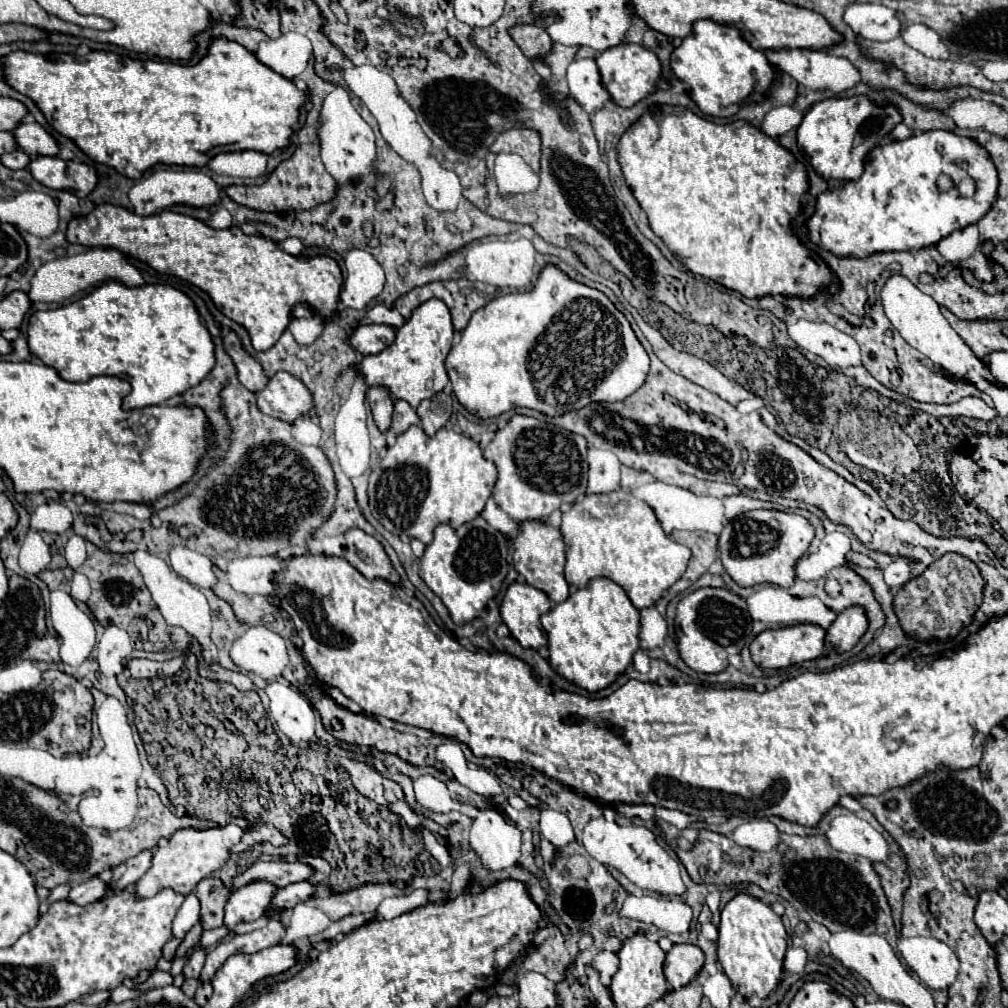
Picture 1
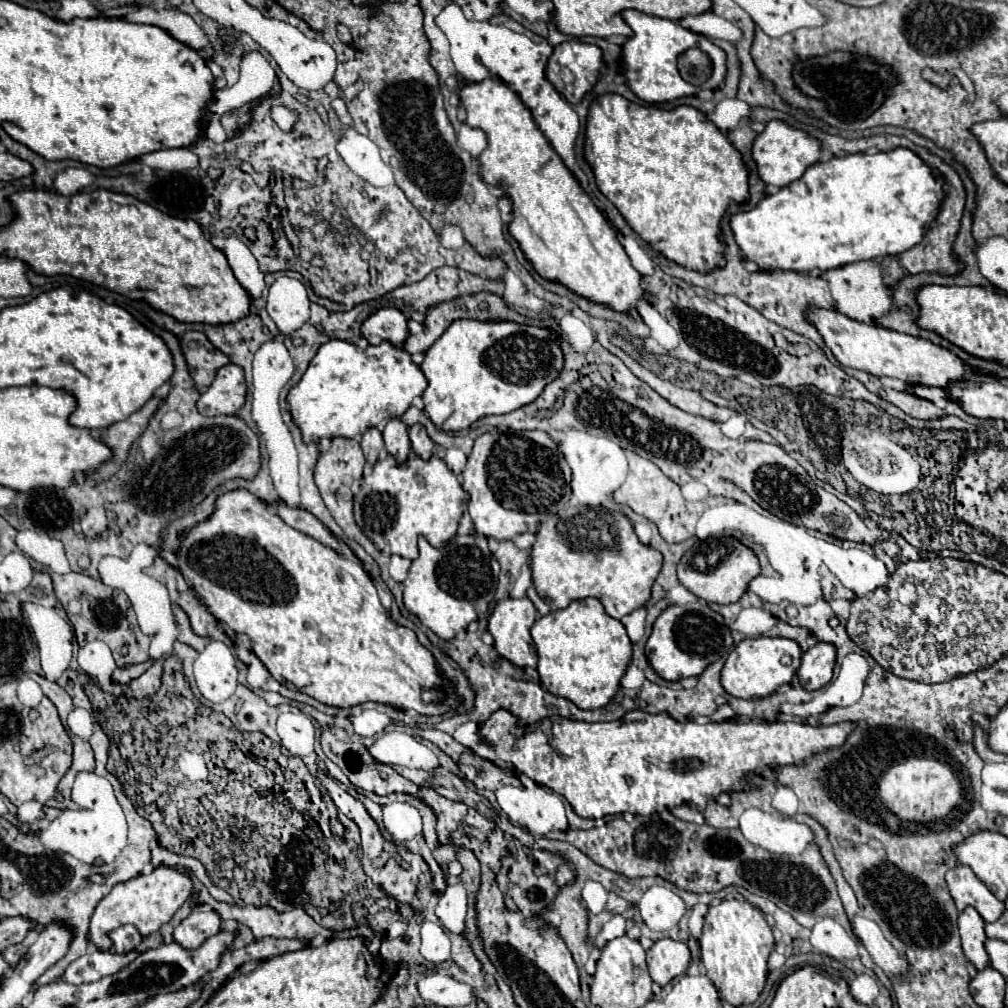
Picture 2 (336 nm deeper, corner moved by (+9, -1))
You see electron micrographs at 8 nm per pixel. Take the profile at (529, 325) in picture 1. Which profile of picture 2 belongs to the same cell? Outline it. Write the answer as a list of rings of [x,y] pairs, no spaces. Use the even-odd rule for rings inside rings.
[[[458,319],[426,351],[424,361],[420,363],[420,369],[428,381],[428,387],[422,393],[424,413],[442,431],[468,429],[480,417],[510,413],[518,407],[532,403],[542,393],[544,385],[558,375],[558,371],[562,369],[562,363],[564,363],[564,357],[560,351],[558,335],[548,329],[524,327],[512,321]]]

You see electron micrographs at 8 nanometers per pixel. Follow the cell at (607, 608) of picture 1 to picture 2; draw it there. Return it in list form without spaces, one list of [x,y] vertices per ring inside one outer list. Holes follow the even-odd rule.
[[[598,599],[572,601],[566,609],[540,617],[530,633],[538,651],[540,683],[548,693],[572,701],[578,709],[600,709],[608,705],[620,687],[620,677],[630,665],[632,641],[624,625],[612,619]]]

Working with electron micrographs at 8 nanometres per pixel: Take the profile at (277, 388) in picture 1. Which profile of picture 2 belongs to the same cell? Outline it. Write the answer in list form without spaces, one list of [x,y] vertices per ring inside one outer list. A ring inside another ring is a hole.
[[[228,363],[216,371],[212,385],[200,395],[196,409],[202,415],[236,415],[244,405],[244,395],[244,371],[238,365]]]

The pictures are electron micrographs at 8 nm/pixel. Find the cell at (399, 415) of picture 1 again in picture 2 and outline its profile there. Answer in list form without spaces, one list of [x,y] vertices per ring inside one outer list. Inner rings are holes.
[[[388,419],[382,435],[384,435],[386,451],[396,459],[396,463],[404,463],[412,453],[410,439],[408,439],[408,427],[400,419]]]

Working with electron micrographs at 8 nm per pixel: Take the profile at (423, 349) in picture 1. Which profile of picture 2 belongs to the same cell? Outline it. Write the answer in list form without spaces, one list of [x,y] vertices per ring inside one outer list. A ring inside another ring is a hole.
[[[330,339],[320,345],[300,383],[288,391],[286,401],[304,443],[318,443],[324,437],[354,439],[390,417],[400,417],[426,385],[424,373],[410,361],[410,355],[388,341],[360,349],[354,343]]]

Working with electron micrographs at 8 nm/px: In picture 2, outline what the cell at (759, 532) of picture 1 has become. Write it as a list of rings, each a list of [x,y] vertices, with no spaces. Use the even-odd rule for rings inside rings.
[[[734,537],[706,539],[694,545],[678,563],[680,585],[684,585],[698,599],[704,599],[706,603],[718,603],[718,605],[736,603],[742,597],[742,593],[748,589],[748,583],[758,573],[760,573],[760,565],[756,555]]]

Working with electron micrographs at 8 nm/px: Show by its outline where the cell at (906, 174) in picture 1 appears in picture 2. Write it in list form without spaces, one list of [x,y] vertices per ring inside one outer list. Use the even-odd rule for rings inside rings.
[[[894,149],[890,153],[856,153],[856,155],[846,155],[846,157],[834,157],[826,163],[816,163],[812,167],[806,169],[806,173],[792,181],[790,185],[782,187],[778,193],[774,195],[766,195],[764,199],[760,199],[760,203],[750,209],[750,211],[740,211],[740,213],[734,213],[730,217],[730,229],[732,229],[732,235],[744,255],[746,261],[752,261],[756,263],[760,269],[774,269],[774,271],[800,271],[800,273],[808,273],[808,271],[828,271],[828,269],[836,269],[836,267],[844,267],[844,265],[850,265],[850,263],[856,263],[856,261],[868,261],[868,259],[882,259],[886,255],[898,255],[902,251],[908,251],[910,247],[914,247],[916,243],[922,241],[926,229],[930,227],[930,223],[934,221],[936,213],[938,213],[938,207],[940,207],[940,201],[944,197],[944,191],[942,191],[942,177],[940,173],[936,173],[934,169],[926,167],[926,163],[914,155],[910,149]]]

